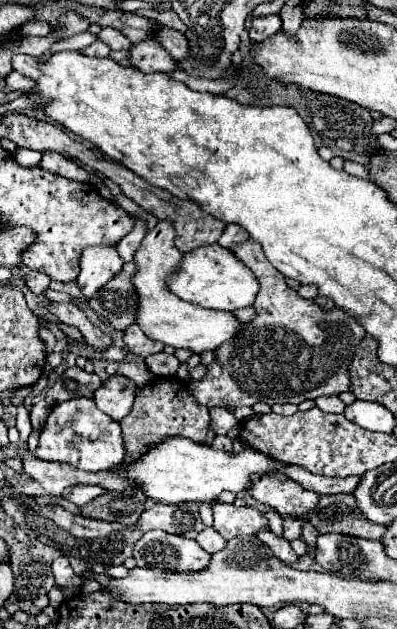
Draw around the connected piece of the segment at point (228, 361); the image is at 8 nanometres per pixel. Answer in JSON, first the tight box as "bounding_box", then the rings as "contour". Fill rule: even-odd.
{"bounding_box":[188,241,364,409],"contour":[[[244,241],[242,245],[234,245],[232,251],[240,261],[244,261],[254,275],[258,277],[260,291],[254,301],[254,307],[258,315],[254,321],[244,323],[240,333],[226,345],[222,345],[216,351],[218,361],[208,365],[208,373],[202,381],[190,381],[188,389],[196,397],[196,401],[204,407],[222,405],[228,409],[248,405],[252,407],[258,401],[264,401],[268,405],[274,403],[302,403],[306,399],[316,399],[320,395],[340,395],[350,389],[350,377],[348,377],[348,363],[354,357],[356,345],[364,339],[364,329],[354,321],[354,317],[344,315],[338,309],[322,311],[314,301],[298,297],[294,289],[286,285],[286,277],[272,267],[272,263],[264,257],[262,247],[254,241]]]}

